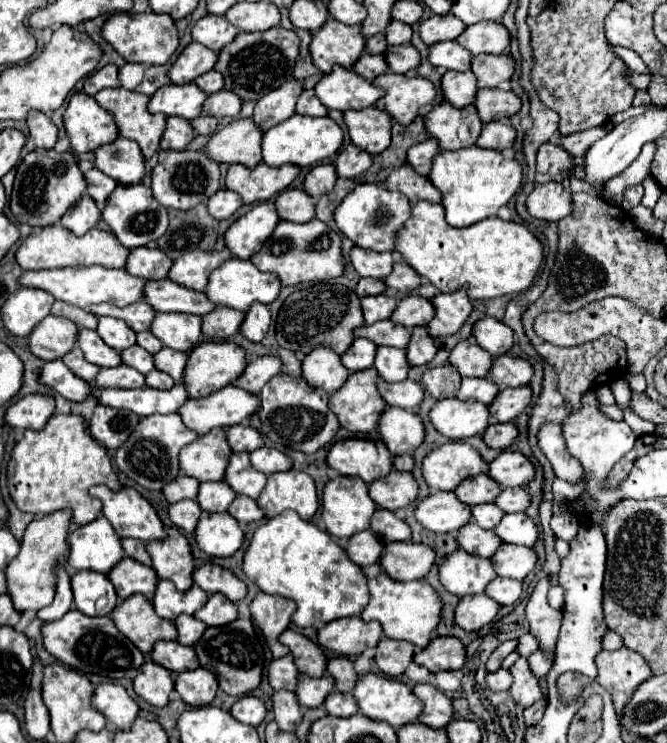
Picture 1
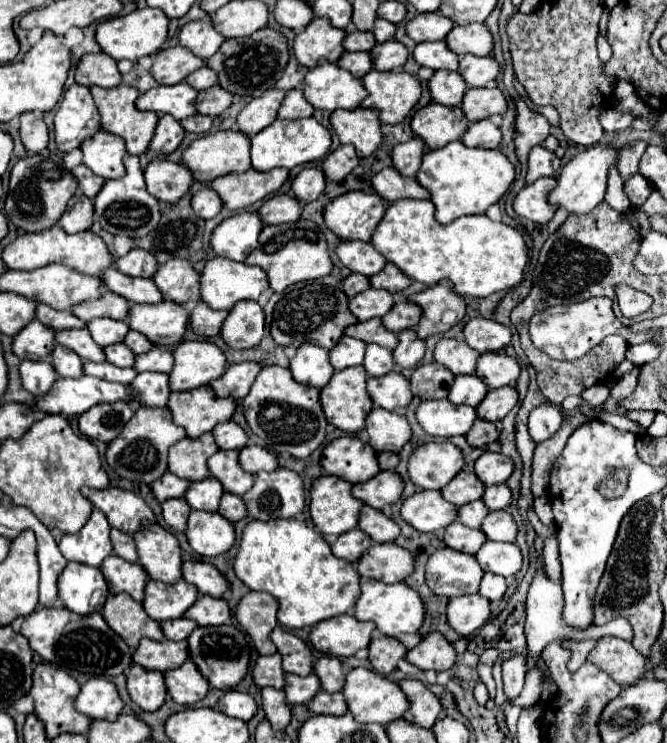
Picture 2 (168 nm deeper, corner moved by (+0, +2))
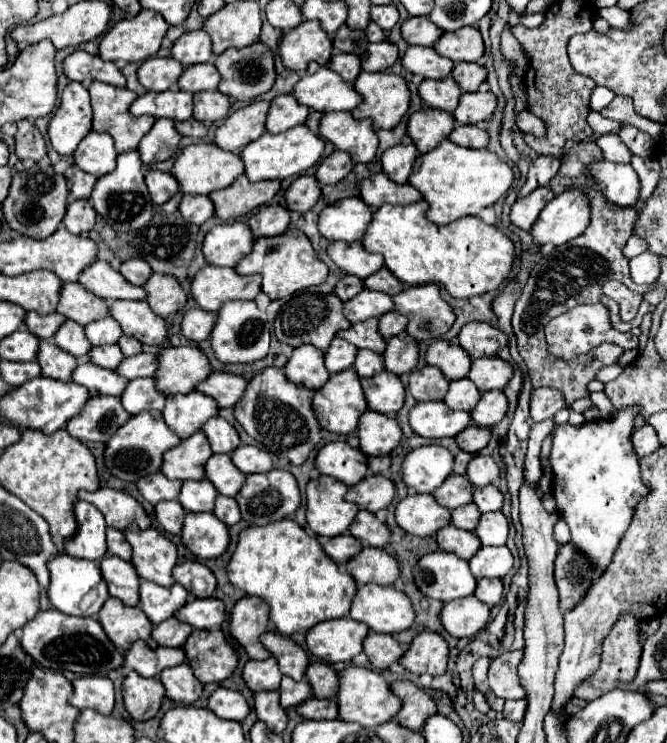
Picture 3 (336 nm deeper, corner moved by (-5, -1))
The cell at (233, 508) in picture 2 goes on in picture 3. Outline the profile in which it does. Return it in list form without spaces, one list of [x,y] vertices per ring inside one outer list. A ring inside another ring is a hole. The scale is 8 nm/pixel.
[[[219,495],[217,501],[215,501],[215,517],[221,519],[225,525],[235,525],[241,521],[241,513],[239,513],[239,505],[233,497],[225,497],[225,495]]]

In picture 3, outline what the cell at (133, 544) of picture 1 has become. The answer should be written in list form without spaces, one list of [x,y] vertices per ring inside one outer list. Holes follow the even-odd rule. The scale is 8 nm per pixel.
[[[107,527],[107,553],[117,555],[123,561],[131,561],[131,547],[127,545],[127,539],[121,531]]]

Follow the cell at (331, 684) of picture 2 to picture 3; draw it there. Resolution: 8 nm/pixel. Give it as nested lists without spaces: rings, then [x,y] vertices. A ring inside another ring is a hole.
[[[311,663],[307,667],[307,679],[313,687],[313,695],[319,699],[335,699],[339,691],[339,675],[327,663]]]

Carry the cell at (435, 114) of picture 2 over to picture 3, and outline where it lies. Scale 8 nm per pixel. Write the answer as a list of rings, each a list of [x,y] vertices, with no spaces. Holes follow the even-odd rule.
[[[423,107],[421,111],[417,111],[409,117],[407,135],[413,139],[419,153],[429,153],[441,141],[449,139],[453,127],[455,127],[453,115],[449,115],[443,109]]]

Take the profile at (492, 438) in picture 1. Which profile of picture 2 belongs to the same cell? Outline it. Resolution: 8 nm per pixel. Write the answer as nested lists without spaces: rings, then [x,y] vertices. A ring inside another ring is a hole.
[[[476,420],[474,426],[468,430],[466,434],[466,440],[470,446],[488,446],[490,442],[494,442],[498,438],[498,430],[492,422],[486,422],[486,420]]]

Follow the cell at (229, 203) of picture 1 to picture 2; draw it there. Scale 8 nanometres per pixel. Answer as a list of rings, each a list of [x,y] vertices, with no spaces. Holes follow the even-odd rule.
[[[202,188],[200,192],[196,192],[192,196],[192,210],[202,218],[202,220],[208,220],[208,218],[214,218],[220,210],[222,210],[222,200],[218,198],[218,194],[214,194],[214,190],[210,188]]]

